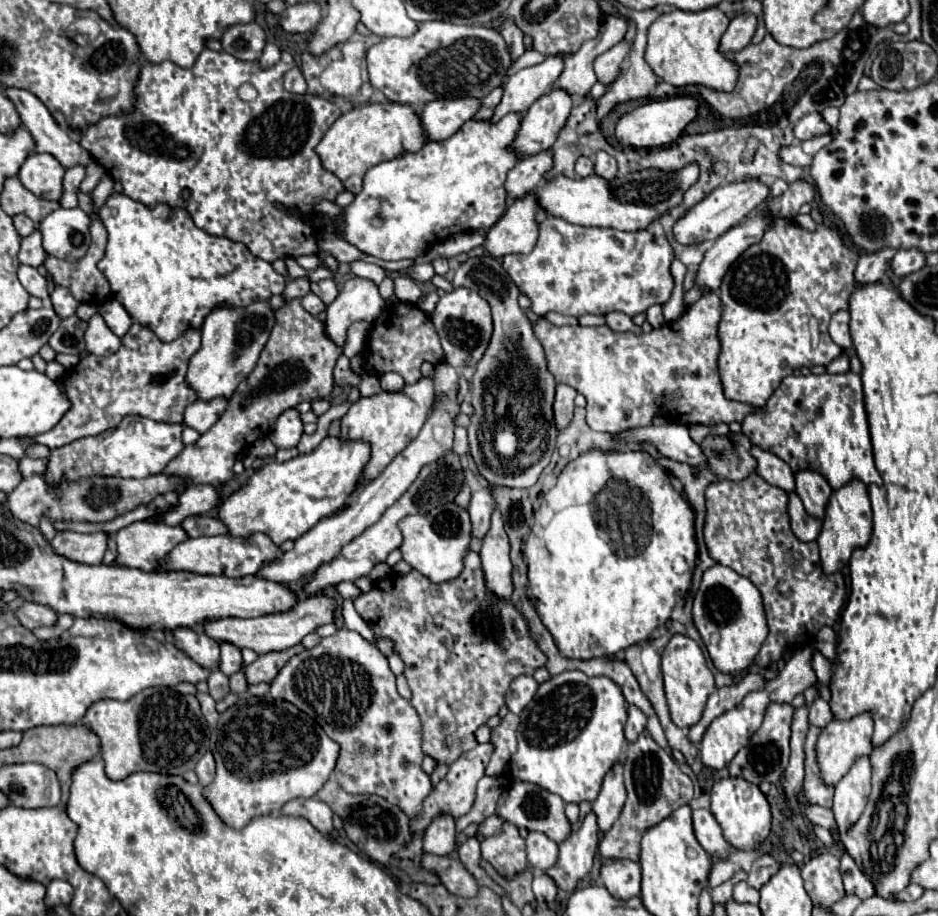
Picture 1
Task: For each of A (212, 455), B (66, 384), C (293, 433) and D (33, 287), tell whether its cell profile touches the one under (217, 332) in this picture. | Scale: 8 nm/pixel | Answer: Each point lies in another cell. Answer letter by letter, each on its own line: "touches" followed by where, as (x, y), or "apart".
A: touches (258, 357)
B: touches (187, 367)
C: apart
D: apart

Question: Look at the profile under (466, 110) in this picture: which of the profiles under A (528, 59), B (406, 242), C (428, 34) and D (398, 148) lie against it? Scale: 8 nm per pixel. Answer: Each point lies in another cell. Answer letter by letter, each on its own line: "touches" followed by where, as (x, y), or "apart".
A: apart
B: touches (449, 136)
C: touches (450, 99)
D: touches (421, 126)

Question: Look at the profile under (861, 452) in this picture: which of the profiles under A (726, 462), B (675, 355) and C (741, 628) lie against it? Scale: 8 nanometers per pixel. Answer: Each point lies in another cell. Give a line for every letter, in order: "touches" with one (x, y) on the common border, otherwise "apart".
A: touches (748, 438)
B: touches (747, 414)
C: apart

